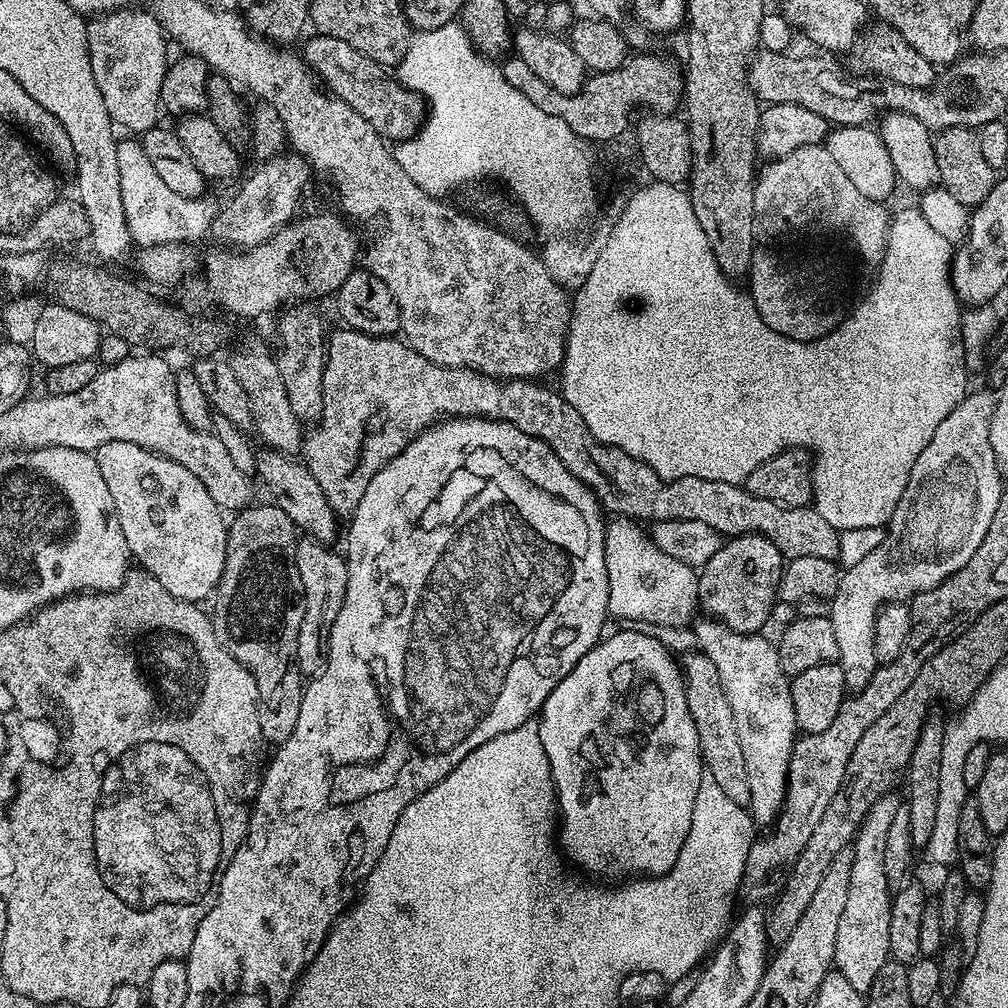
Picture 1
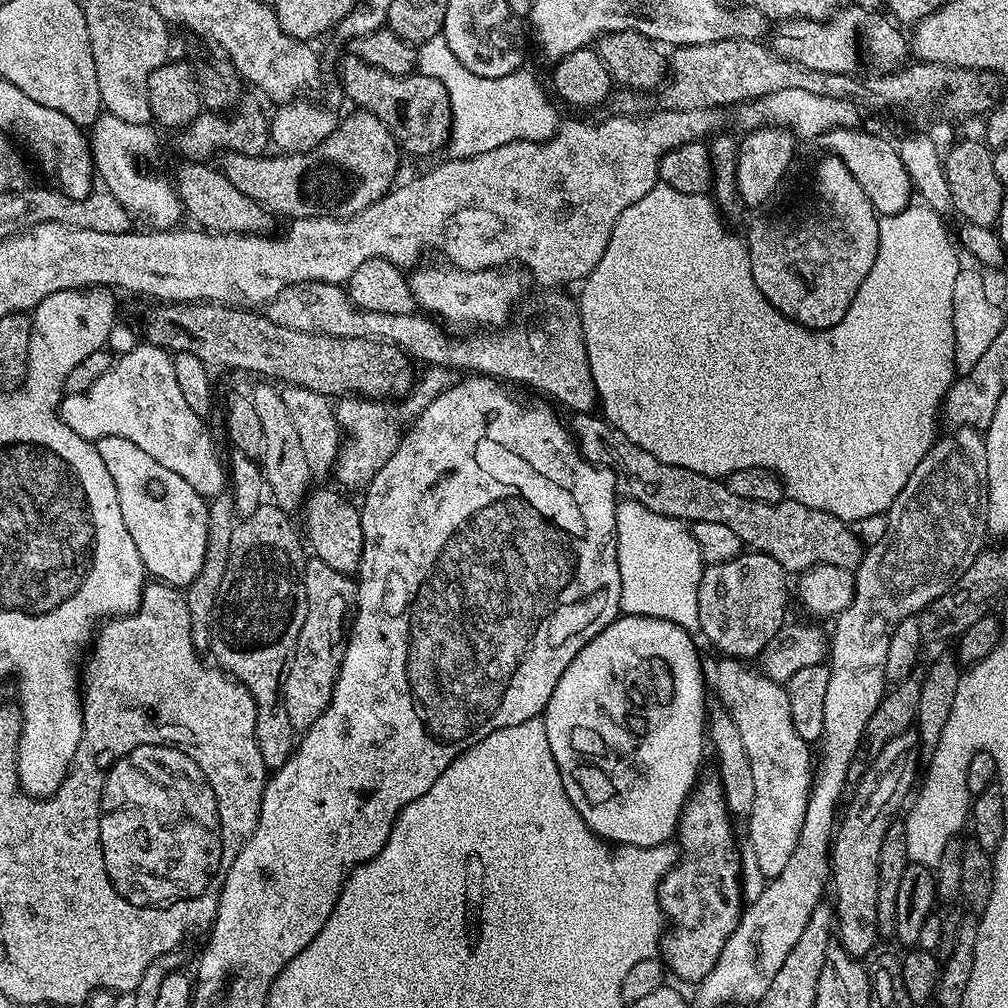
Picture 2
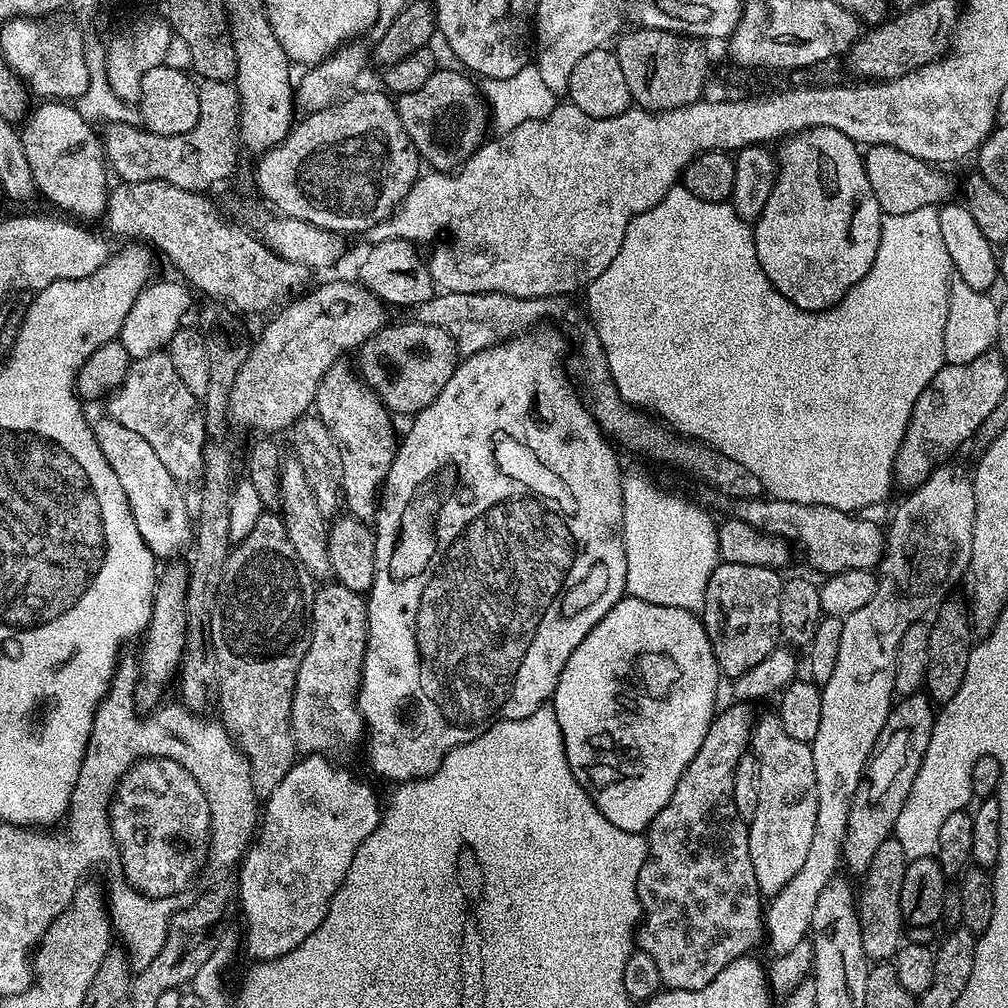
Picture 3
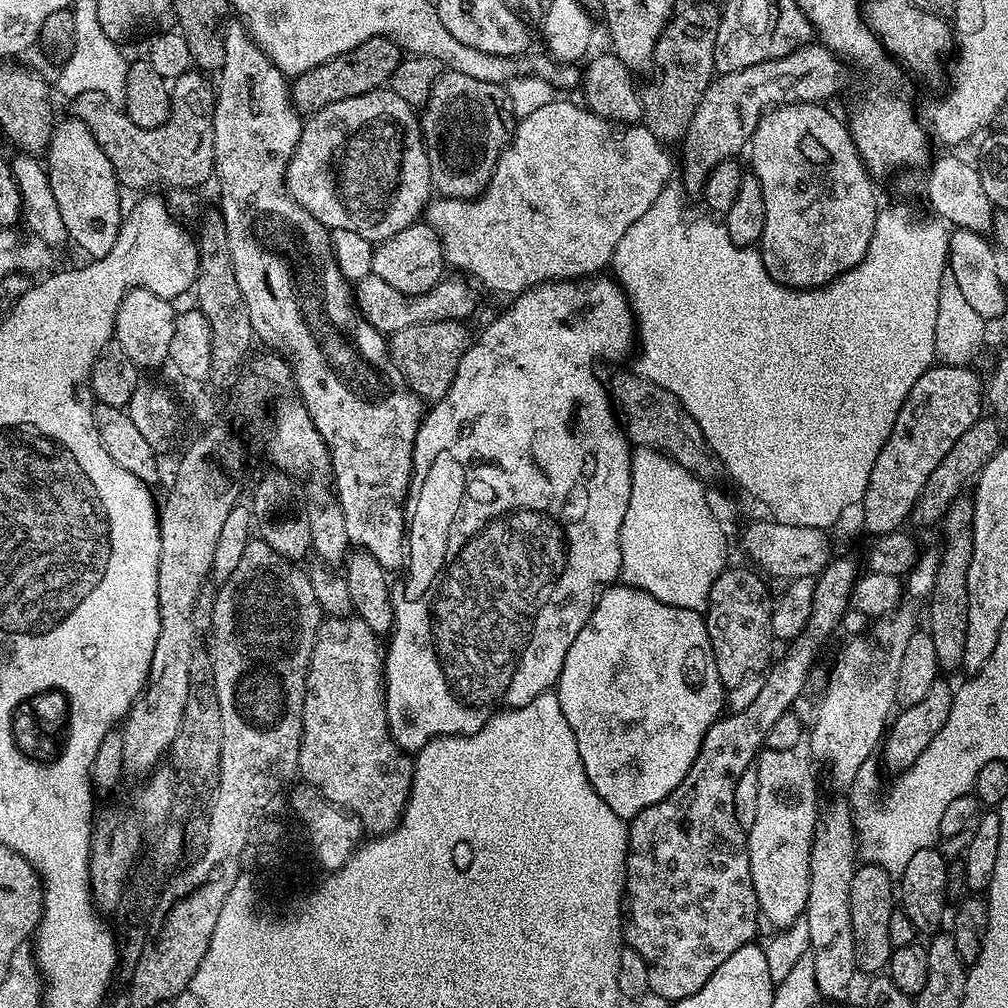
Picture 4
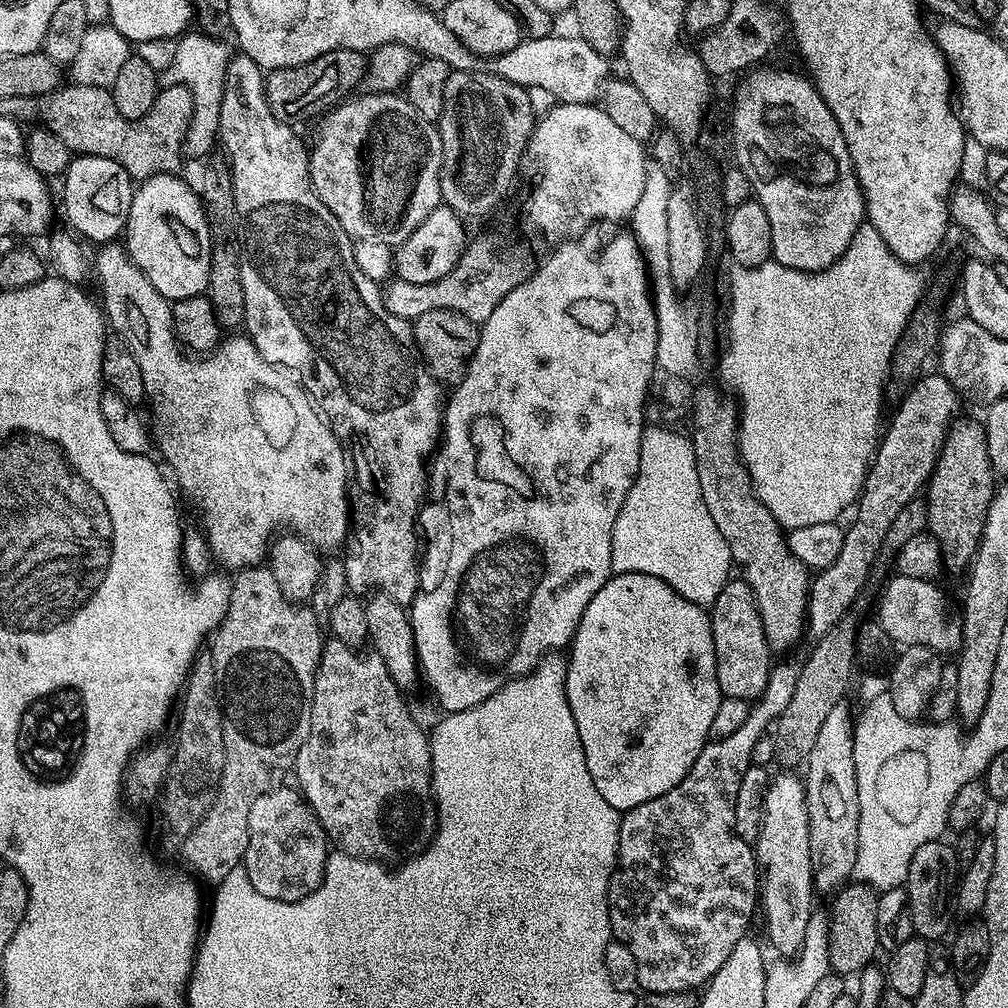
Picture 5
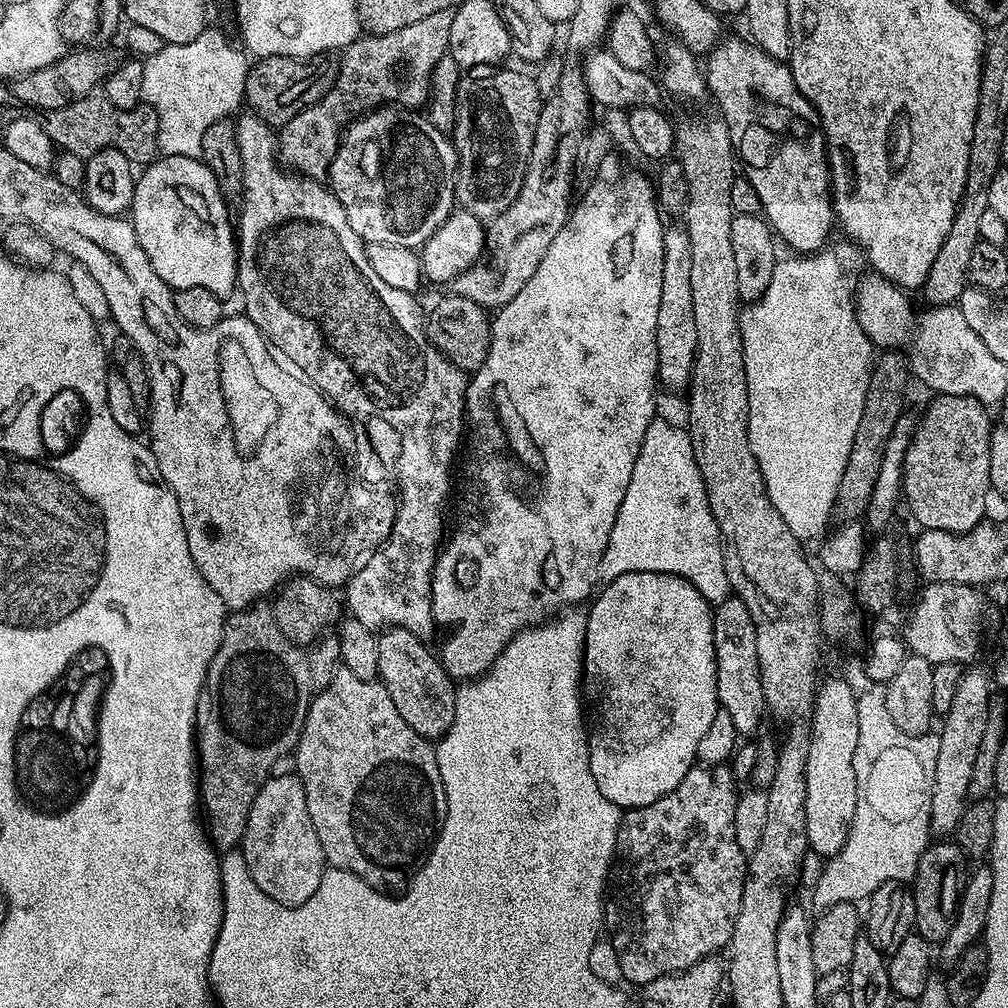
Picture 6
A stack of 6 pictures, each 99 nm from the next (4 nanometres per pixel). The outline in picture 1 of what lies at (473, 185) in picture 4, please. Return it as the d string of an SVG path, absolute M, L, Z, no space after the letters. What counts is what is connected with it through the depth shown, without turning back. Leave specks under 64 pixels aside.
M312 34L302 49L304 63L316 73L316 79L331 95L346 101L376 133L388 142L409 140L420 131L426 115L424 98L417 92L404 87L395 75L392 76L385 65L374 62L374 58L366 58L354 46L342 42L342 38L330 38Z

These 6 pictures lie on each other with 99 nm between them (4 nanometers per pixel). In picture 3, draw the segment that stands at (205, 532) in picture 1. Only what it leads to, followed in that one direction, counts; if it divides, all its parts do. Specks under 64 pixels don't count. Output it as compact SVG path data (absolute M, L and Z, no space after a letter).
M103 419L94 424L98 450L102 450L106 462L110 462L110 470L118 474L120 490L128 503L128 514L134 522L136 534L144 539L145 549L157 561L168 562L179 557L176 555L189 547L194 535L194 516L191 511L188 513L185 489L172 477L170 470L162 466L146 438L134 434L134 430L120 422Z

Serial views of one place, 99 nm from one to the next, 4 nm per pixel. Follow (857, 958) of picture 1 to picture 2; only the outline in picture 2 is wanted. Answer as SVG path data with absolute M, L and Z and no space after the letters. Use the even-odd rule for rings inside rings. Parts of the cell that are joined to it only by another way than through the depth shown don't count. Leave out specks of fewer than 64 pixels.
M915 730L903 732L886 741L877 752L880 753L877 754L876 761L869 766L864 781L857 786L856 793L852 796L848 817L845 820L843 817L839 821L830 857L830 884L833 889L836 887L834 928L838 933L839 945L857 958L864 958L880 936L878 854L882 850L882 838L886 838L886 830L890 830L890 826L901 815L917 783L916 763L922 755L920 736ZM912 783L914 783L913 788ZM908 791L910 791L909 796ZM904 799L906 799L905 804ZM900 807L902 807L901 812Z

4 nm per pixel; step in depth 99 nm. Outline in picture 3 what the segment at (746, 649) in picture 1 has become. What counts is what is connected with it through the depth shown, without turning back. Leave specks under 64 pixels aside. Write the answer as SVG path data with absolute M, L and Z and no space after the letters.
M779 715L764 716L752 726L752 743L750 754L758 762L758 810L754 810L754 818L748 824L748 845L750 846L750 862L754 862L754 878L758 878L758 886L765 897L776 896L802 870L802 862L806 862L806 854L810 854L810 838L814 838L814 822L818 814L818 786L814 778L814 758L811 747L802 742L794 742L786 730L782 730Z

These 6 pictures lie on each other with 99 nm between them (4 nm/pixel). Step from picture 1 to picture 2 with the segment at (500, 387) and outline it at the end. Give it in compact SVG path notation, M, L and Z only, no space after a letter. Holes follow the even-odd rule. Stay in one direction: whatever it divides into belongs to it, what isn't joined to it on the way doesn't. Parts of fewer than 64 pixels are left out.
M428 366L423 370L424 377L421 380L419 377L412 391L399 402L392 398L365 398L355 394L348 394L335 401L336 421L340 424L341 433L346 437L341 443L334 469L334 480L337 480L335 483L341 489L367 489L374 474L378 474L378 470L386 466L390 454L398 450L408 425L419 416L423 408L430 406L430 402L434 402L438 394L452 387L454 377L449 369ZM578 412L571 419L570 431L580 453L591 464L609 468L616 475L616 487L621 497L646 506L646 510L654 514L692 524L722 522L722 526L734 530L734 534L738 534L738 538L751 551L774 558L774 562L781 564L789 574L805 572L813 564L855 570L864 557L865 545L860 545L859 538L848 529L851 527L845 521L834 518L834 514L802 506L798 501L787 498L778 504L738 498L738 494L731 492L723 479L658 462L654 454L642 450L642 446L634 446L634 442L630 442L622 430L599 415Z

